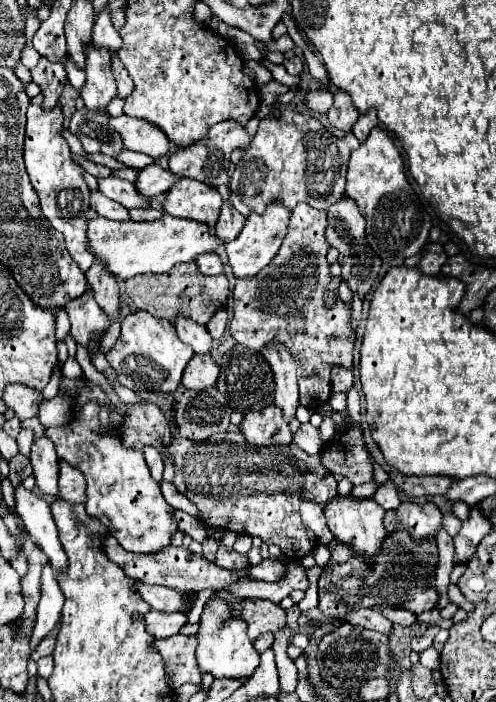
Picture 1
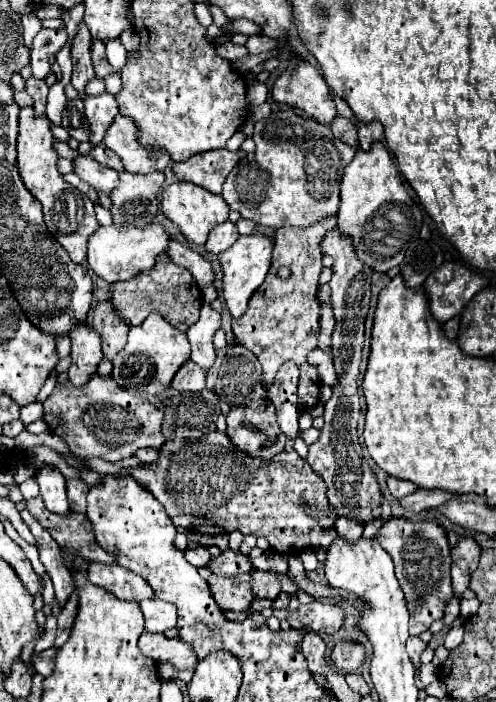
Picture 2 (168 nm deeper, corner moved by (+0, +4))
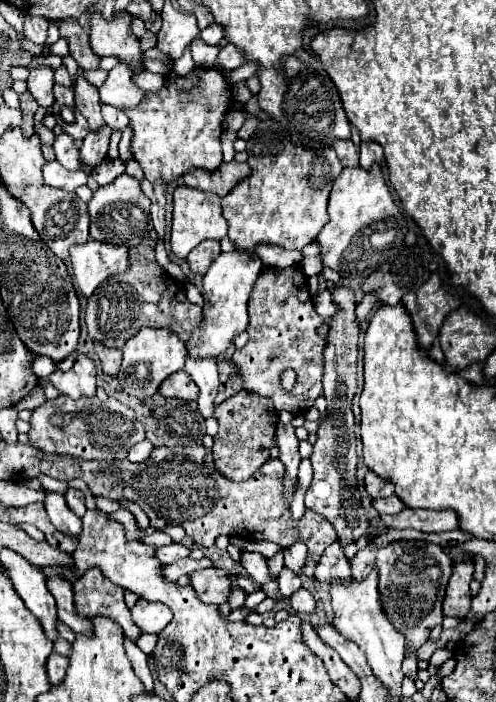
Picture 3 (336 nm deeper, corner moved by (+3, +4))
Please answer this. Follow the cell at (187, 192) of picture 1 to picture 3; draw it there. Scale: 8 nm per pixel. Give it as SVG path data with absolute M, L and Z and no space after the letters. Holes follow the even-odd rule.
M179 185L173 193L173 227L171 227L171 251L185 259L193 247L205 239L223 239L227 235L227 223L221 211L221 199L185 185Z

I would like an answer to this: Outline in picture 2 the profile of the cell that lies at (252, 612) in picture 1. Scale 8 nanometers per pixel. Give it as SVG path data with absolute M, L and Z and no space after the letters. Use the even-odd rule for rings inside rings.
M210 575L208 579L212 597L216 599L216 603L226 611L244 611L248 607L248 603L254 601L254 593L250 583L240 581L238 577L218 577L218 575Z

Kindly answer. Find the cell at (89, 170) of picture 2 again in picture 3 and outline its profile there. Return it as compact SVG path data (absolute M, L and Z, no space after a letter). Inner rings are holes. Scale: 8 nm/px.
M59 135L53 143L53 149L55 149L55 157L57 161L67 167L69 171L87 171L87 167L83 165L81 161L81 155L79 155L79 149L73 145L73 139L69 135Z

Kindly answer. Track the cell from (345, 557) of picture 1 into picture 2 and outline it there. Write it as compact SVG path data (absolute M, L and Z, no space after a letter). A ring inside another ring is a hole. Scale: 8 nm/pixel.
M256 571L252 575L252 593L258 599L276 599L276 595L280 593L280 583L276 583L276 573L268 573L268 571Z

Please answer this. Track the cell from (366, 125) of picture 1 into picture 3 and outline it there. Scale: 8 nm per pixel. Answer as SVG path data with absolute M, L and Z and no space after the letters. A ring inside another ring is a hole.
M361 141L361 167L369 169L375 161L383 161L383 147L377 141Z

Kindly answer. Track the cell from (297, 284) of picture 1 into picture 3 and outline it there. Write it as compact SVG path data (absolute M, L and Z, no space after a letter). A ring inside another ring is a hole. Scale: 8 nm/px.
M265 267L249 297L249 341L243 349L237 349L233 353L233 361L241 367L241 373L245 377L245 389L257 395L267 395L277 411L289 411L297 415L313 407L313 401L323 395L321 355L325 341L321 341L317 335L317 327L321 323L323 317L315 313L303 267ZM287 367L297 373L297 383L293 391L285 393L277 385L281 371L285 371ZM253 383L259 383L261 387L253 387Z

